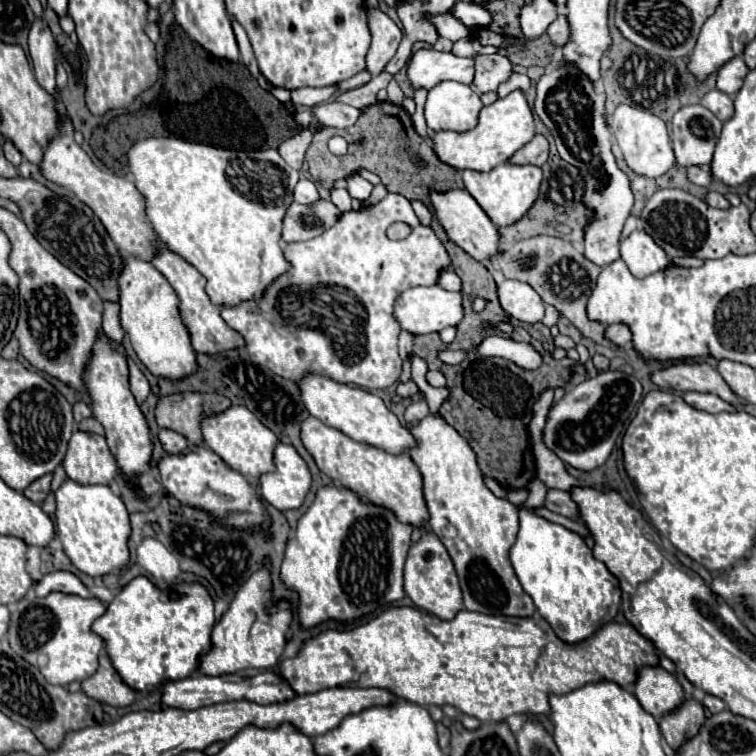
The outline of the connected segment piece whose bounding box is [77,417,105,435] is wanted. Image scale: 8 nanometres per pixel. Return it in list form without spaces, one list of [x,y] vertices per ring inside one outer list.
[[[89,417],[89,419],[83,419],[79,425],[77,425],[81,431],[89,431],[89,433],[97,433],[97,435],[103,435],[105,431],[101,429],[101,423],[95,419],[95,417]]]

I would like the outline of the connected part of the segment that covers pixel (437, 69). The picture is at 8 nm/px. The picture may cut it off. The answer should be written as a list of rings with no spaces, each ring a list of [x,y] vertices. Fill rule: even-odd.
[[[433,47],[419,49],[407,63],[407,77],[417,89],[431,89],[441,81],[459,81],[471,85],[473,81],[473,59],[455,57],[453,53],[439,53]]]

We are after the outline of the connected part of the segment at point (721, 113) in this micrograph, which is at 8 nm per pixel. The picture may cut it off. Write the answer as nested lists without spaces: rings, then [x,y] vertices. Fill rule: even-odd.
[[[719,89],[709,91],[709,93],[703,97],[701,105],[707,107],[709,111],[713,111],[719,119],[729,119],[729,117],[733,115],[733,99],[731,99],[727,93],[719,91]]]

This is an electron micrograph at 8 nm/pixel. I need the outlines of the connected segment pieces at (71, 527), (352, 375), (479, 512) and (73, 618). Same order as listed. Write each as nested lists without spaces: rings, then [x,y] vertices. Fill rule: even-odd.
[[[65,479],[55,491],[55,523],[59,541],[71,563],[91,575],[105,575],[121,569],[129,561],[127,539],[131,533],[129,513],[119,495],[115,495],[107,485],[81,485],[73,479]]]
[[[389,193],[377,205],[343,213],[337,223],[321,235],[303,243],[289,243],[283,253],[289,269],[279,275],[261,297],[241,301],[233,307],[219,305],[225,323],[245,339],[249,357],[289,381],[297,381],[297,377],[315,371],[365,389],[387,389],[397,383],[401,375],[401,359],[397,359],[397,337],[401,327],[393,319],[393,301],[409,287],[435,285],[437,277],[449,265],[445,247],[431,227],[419,225],[411,203],[397,193]],[[395,221],[411,225],[411,235],[401,241],[391,241],[387,229]]]
[[[429,413],[407,429],[415,437],[409,457],[419,467],[423,477],[429,527],[433,533],[437,533],[453,559],[465,609],[487,615],[531,617],[535,613],[535,605],[533,599],[521,589],[521,583],[511,567],[509,547],[513,545],[519,529],[519,511],[541,509],[545,505],[547,487],[541,485],[541,481],[531,483],[525,505],[517,507],[489,491],[473,447],[439,413]]]
[[[29,593],[11,607],[11,625],[7,639],[13,651],[37,665],[43,677],[53,685],[69,685],[71,681],[83,681],[97,671],[99,651],[103,639],[91,631],[95,619],[107,611],[107,605],[99,599],[81,599],[65,593],[51,593],[49,597],[35,597]]]

